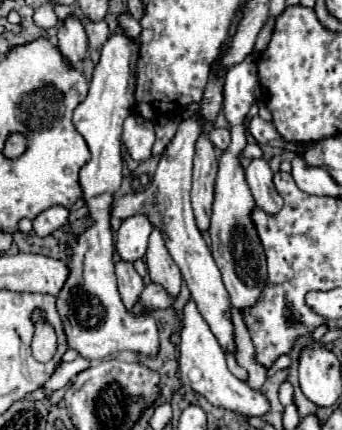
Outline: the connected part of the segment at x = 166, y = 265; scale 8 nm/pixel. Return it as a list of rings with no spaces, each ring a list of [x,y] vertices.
[[[153,227],[151,235],[149,235],[149,245],[147,245],[147,253],[145,253],[145,265],[149,271],[149,277],[153,283],[159,283],[163,287],[167,287],[167,291],[171,295],[179,295],[183,277],[179,267],[175,265],[175,261],[171,259],[165,241],[163,241],[163,233]]]

